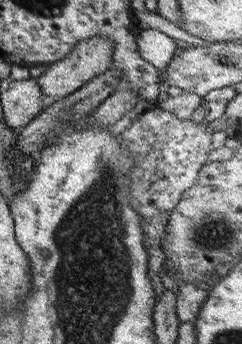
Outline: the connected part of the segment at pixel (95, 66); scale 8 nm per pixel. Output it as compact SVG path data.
M91 37L77 43L68 57L48 65L45 73L35 78L39 89L41 89L43 94L54 96L57 99L72 94L83 84L111 68L113 49L115 49L115 42L108 39L108 37Z

